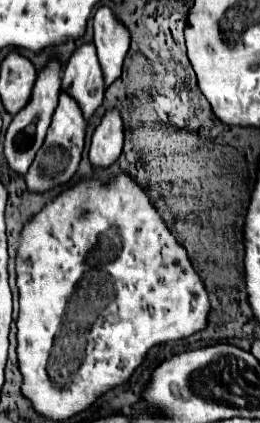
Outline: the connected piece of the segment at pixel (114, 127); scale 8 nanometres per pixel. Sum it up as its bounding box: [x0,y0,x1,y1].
[90,111,124,169]

